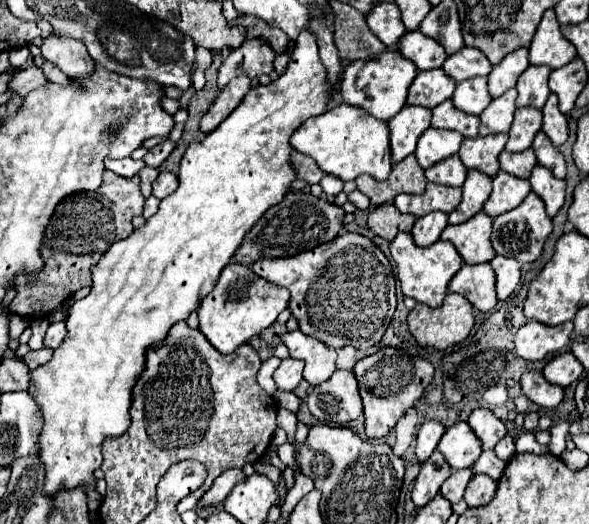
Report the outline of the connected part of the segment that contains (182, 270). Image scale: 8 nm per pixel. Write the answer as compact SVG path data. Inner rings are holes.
M306 29L300 33L300 37L296 39L294 43L294 49L292 49L292 57L290 57L290 63L288 63L288 69L272 83L268 85L256 85L252 87L252 91L248 91L248 95L242 99L242 103L224 119L222 125L216 127L216 131L208 133L202 141L194 141L188 145L182 161L180 161L180 171L178 171L178 189L164 197L160 201L160 209L156 215L152 215L144 227L138 227L130 237L122 239L122 241L116 241L106 253L104 257L98 261L98 265L94 267L92 271L92 291L88 297L80 299L80 301L74 301L72 307L70 307L70 313L68 313L68 319L66 319L66 327L68 327L68 335L66 339L62 341L62 345L58 349L54 349L54 357L44 363L42 367L36 367L32 373L30 373L30 387L28 387L28 393L34 397L34 401L40 405L42 409L42 417L44 417L44 427L42 427L42 433L40 433L40 439L38 439L38 449L40 449L40 461L46 465L46 493L48 495L54 495L60 487L76 487L76 485L86 485L86 493L88 493L88 507L100 507L100 501L102 497L96 493L94 485L94 471L99 469L102 465L102 441L106 437L118 437L122 435L128 425L130 425L130 417L128 417L128 407L130 407L130 397L132 397L132 385L134 381L138 379L138 375L142 373L144 369L144 361L146 361L146 349L152 345L152 343L160 343L166 335L168 335L168 329L176 323L176 321L184 321L188 317L190 311L196 311L198 305L200 305L200 291L212 291L216 287L216 281L222 273L222 269L230 263L230 259L234 257L234 251L238 251L238 247L242 245L242 239L246 237L246 231L250 231L250 227L254 227L254 223L258 223L258 219L274 205L278 205L286 193L292 189L292 181L298 181L298 175L294 175L294 165L290 163L290 155L292 155L292 147L290 147L290 137L292 133L310 117L314 115L320 115L324 111L328 111L328 105L332 101L332 97L340 91L340 79L336 83L330 83L328 77L326 77L326 69L320 61L320 55L318 55L318 43L316 43L316 35Z

